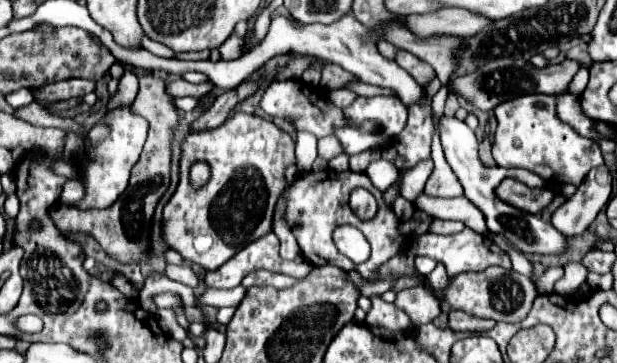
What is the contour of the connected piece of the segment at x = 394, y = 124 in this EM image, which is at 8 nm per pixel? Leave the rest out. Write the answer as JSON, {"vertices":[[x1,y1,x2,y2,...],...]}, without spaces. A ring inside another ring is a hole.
{"vertices":[[357,97,343,113,357,127,365,121,375,123,385,141,397,139,407,125,407,107,399,97]]}

